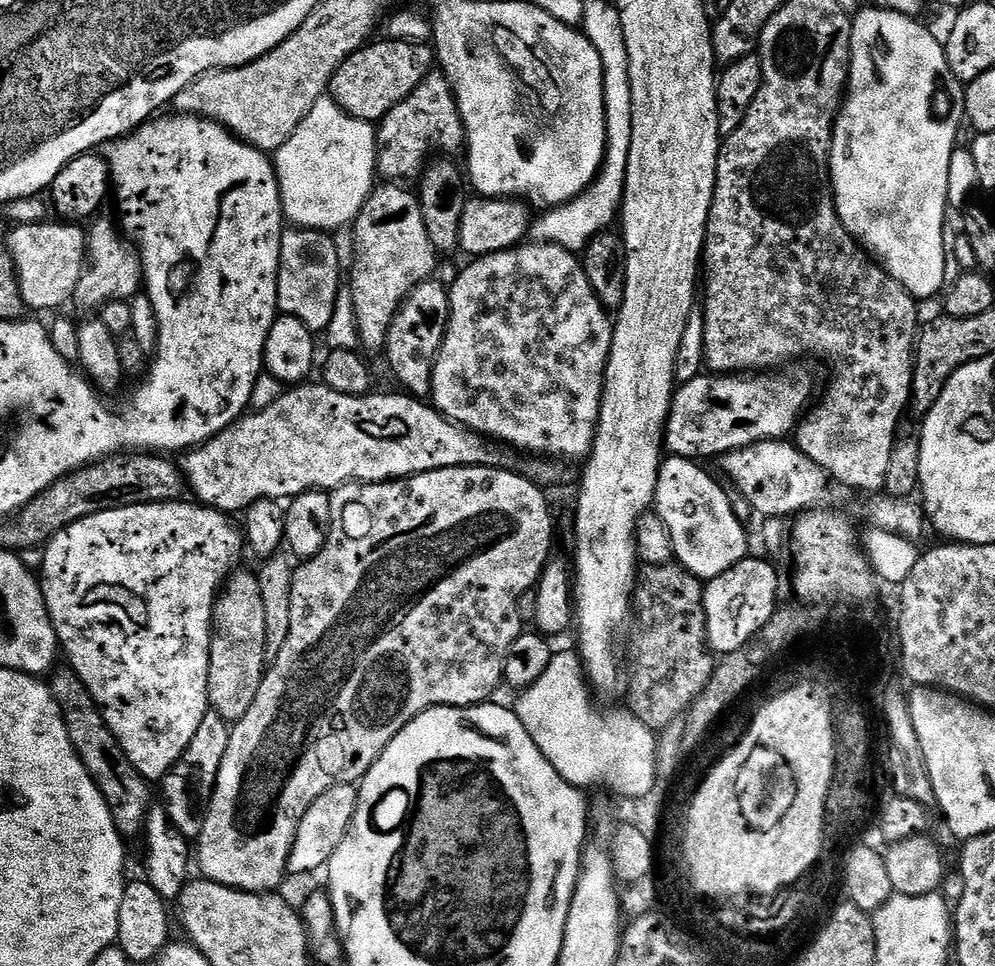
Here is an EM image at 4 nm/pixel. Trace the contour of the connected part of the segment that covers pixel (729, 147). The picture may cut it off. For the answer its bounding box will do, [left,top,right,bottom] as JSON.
[702,28,918,494]

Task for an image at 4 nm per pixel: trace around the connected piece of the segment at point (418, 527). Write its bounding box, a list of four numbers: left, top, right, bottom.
[198,467,552,894]

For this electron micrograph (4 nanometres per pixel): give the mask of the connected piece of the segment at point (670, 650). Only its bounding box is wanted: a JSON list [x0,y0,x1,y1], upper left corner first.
[626,562,718,730]

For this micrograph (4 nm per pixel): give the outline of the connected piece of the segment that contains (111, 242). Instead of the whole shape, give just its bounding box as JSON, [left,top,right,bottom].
[73,218,142,308]

